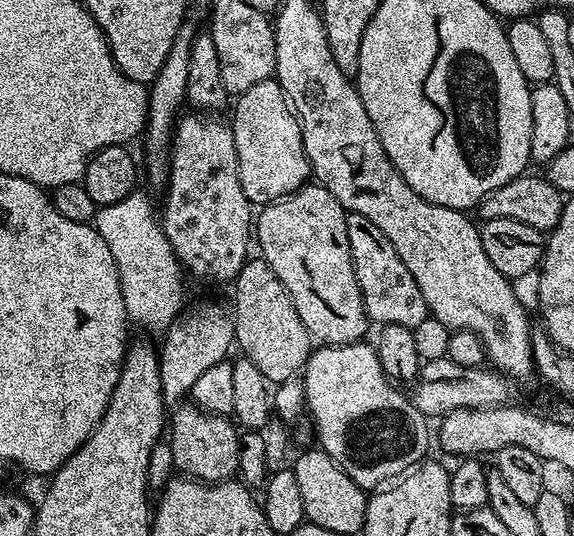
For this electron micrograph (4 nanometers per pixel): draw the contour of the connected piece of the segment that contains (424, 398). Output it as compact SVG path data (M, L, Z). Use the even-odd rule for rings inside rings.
M445 356L436 361L422 362L413 400L428 418L439 419L458 409L492 409L508 404L512 400L510 384L512 382L494 368L461 367Z

